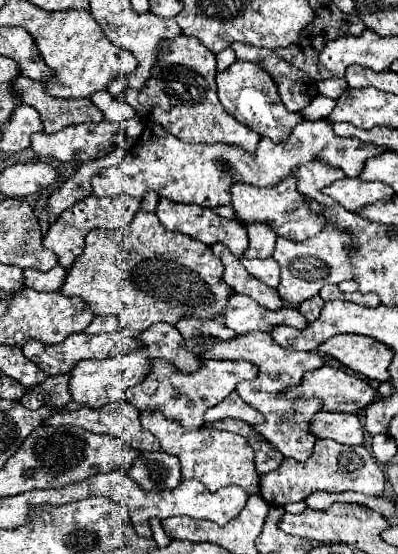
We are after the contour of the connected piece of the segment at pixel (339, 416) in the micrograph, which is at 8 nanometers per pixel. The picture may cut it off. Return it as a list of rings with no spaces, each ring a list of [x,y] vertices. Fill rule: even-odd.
[[[318,411],[310,419],[310,433],[316,439],[332,439],[344,445],[362,443],[362,425],[358,421],[358,413]]]

